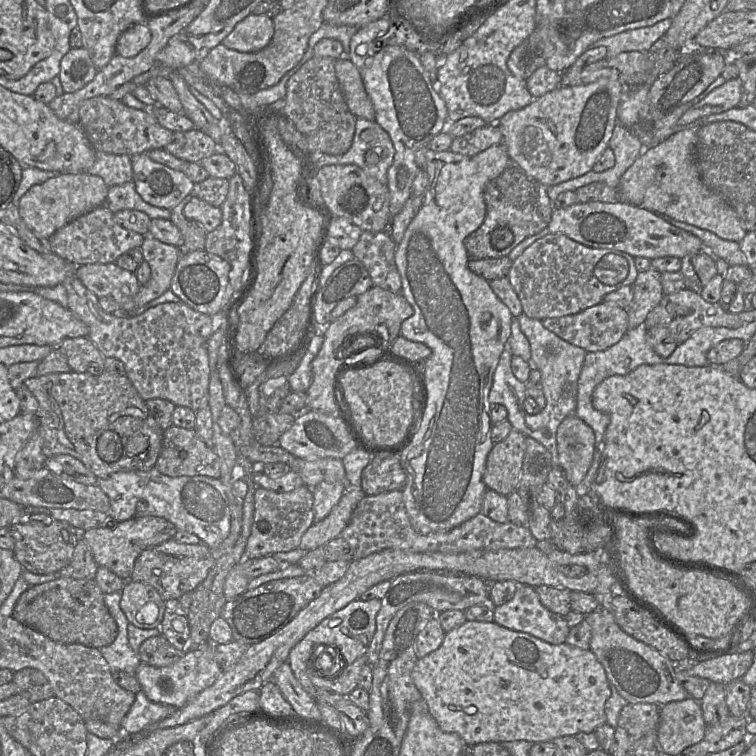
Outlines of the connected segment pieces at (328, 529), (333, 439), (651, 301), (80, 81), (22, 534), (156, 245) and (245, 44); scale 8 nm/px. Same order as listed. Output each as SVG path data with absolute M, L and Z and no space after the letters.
M349 486L331 512L322 520L314 522L303 534L299 548L306 551L322 547L339 536L347 526L352 513L361 499L366 496L362 487Z
M306 409L296 416L295 422L280 437L278 444L295 457L306 460L326 457L343 459L355 449L354 442L344 423L336 414L327 414L311 409Z
M652 267L638 272L632 285L633 300L627 309L629 329L644 323L648 314L664 296L661 274Z
M71 48L61 59L59 78L65 93L73 93L86 86L96 76L98 70L95 67L89 52L81 48Z
M31 514L26 519L18 521L9 527L15 545L13 554L24 570L34 574L59 574L72 560L80 533L67 522L54 519L51 515Z
M145 235L141 246L143 258L151 268L149 281L134 297L135 308L144 306L170 289L176 265L182 254L178 247Z
M250 14L234 27L222 44L238 52L258 52L270 43L273 35L272 18L266 15Z

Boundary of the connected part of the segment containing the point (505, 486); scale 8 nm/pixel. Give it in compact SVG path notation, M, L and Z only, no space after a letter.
M513 428L504 440L493 445L487 455L483 474L487 489L505 496L517 489L525 452L525 436Z

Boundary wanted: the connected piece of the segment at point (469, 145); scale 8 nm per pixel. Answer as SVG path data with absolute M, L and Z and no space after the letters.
M490 123L463 136L455 137L450 150L458 154L473 156L502 141L503 135L497 123Z

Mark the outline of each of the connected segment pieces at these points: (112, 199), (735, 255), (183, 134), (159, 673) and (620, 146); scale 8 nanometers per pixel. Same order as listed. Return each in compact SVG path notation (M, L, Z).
M133 181L111 187L108 186L108 194L104 206L113 213L130 209L144 212L150 219L170 219L171 217L169 209L155 207L145 202L137 193Z
M666 215L659 216L672 225L698 237L703 242L706 250L709 251L714 258L723 260L727 266L747 265L746 257L740 249L738 242L722 239L708 230L675 220Z
M196 128L173 132L172 141L165 147L165 150L175 157L190 163L199 163L218 149L218 144L210 136Z
M210 642L196 650L187 651L178 661L167 667L154 667L141 663L135 671L141 690L152 702L167 704L176 708L182 707L211 686L223 672L215 660L215 645L217 644Z
M618 122L613 128L608 146L612 149L615 157L615 164L612 168L602 172L591 170L576 178L547 186L546 193L549 199L553 202L560 193L575 191L592 182L602 182L617 190L621 176L635 162L644 148L641 141Z

